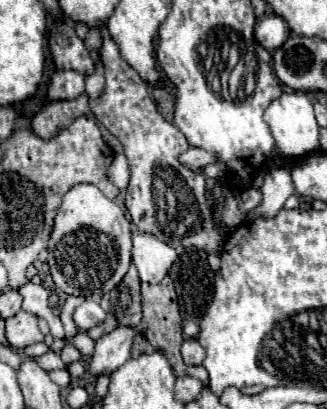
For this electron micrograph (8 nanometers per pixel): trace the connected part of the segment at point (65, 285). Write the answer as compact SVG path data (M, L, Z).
M76 185L58 209L48 245L48 265L54 285L66 295L82 295L100 301L124 277L132 255L132 225L124 211L102 195L96 185Z

